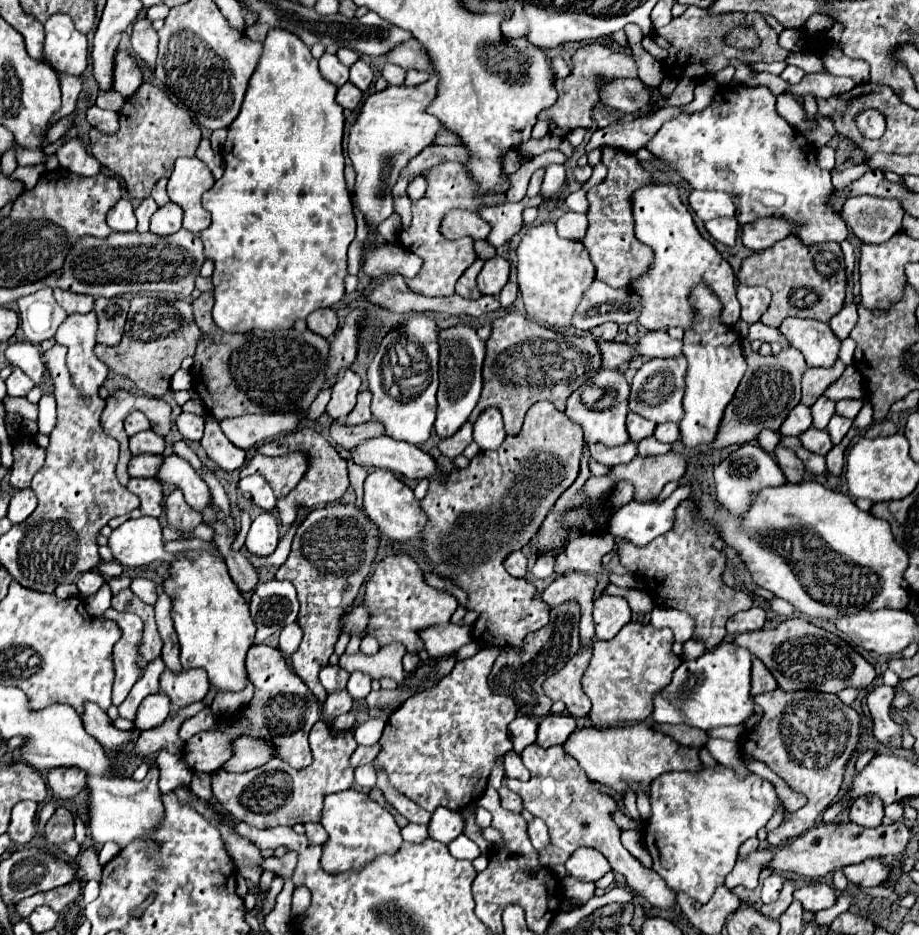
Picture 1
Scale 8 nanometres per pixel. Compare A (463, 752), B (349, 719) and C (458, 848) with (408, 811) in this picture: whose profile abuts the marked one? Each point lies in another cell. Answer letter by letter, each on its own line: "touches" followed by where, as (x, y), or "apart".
A: touches (403, 793)
B: apart
C: apart

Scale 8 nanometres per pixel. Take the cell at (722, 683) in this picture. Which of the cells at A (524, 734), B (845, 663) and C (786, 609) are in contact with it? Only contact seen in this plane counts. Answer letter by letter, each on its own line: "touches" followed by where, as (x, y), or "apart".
A: apart
B: touches (743, 647)
C: apart

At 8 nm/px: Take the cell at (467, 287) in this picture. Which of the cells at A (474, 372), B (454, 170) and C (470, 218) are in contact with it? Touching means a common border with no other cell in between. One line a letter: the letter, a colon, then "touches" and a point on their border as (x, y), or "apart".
A: apart
B: touches (462, 273)
C: apart

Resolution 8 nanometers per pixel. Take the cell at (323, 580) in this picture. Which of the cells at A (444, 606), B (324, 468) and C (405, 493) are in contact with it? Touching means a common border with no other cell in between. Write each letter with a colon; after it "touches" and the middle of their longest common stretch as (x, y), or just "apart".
A: touches (370, 572)
B: touches (324, 504)
C: touches (371, 521)

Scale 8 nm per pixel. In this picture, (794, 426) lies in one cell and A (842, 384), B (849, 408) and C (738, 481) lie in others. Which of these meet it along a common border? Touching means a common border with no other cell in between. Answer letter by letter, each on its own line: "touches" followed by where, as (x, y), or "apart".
A: apart
B: apart
C: apart

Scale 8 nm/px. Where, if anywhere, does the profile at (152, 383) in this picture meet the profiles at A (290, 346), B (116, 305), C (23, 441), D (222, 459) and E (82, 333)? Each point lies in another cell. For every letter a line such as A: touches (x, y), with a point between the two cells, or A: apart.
A: touches (197, 326)
B: touches (123, 328)
C: apart
D: apart
E: touches (106, 364)

